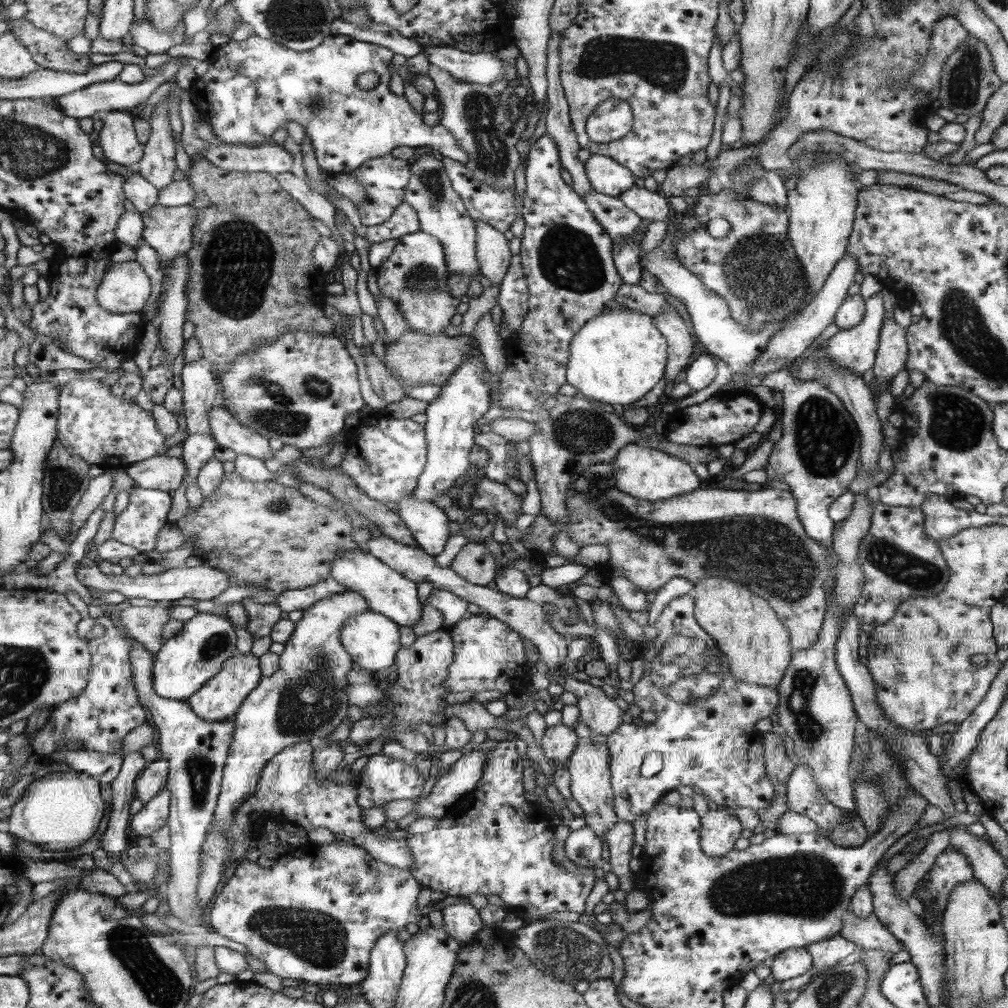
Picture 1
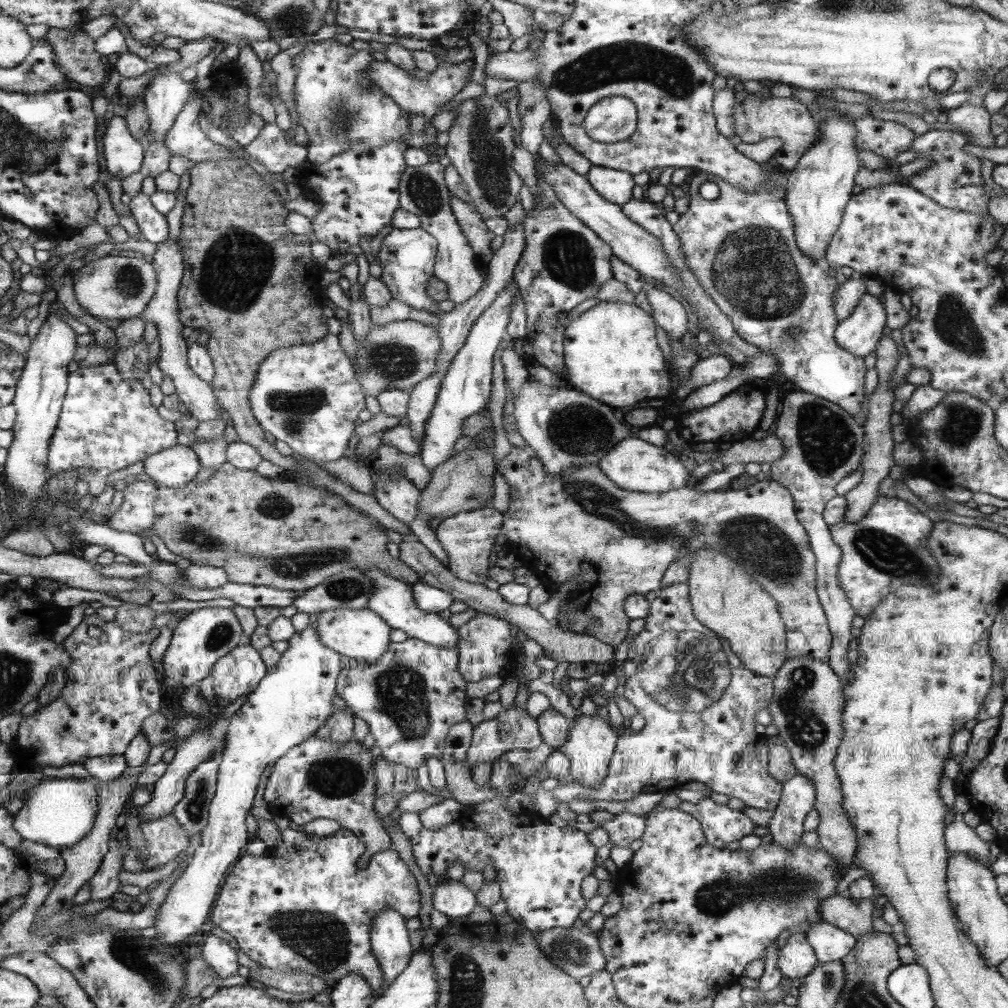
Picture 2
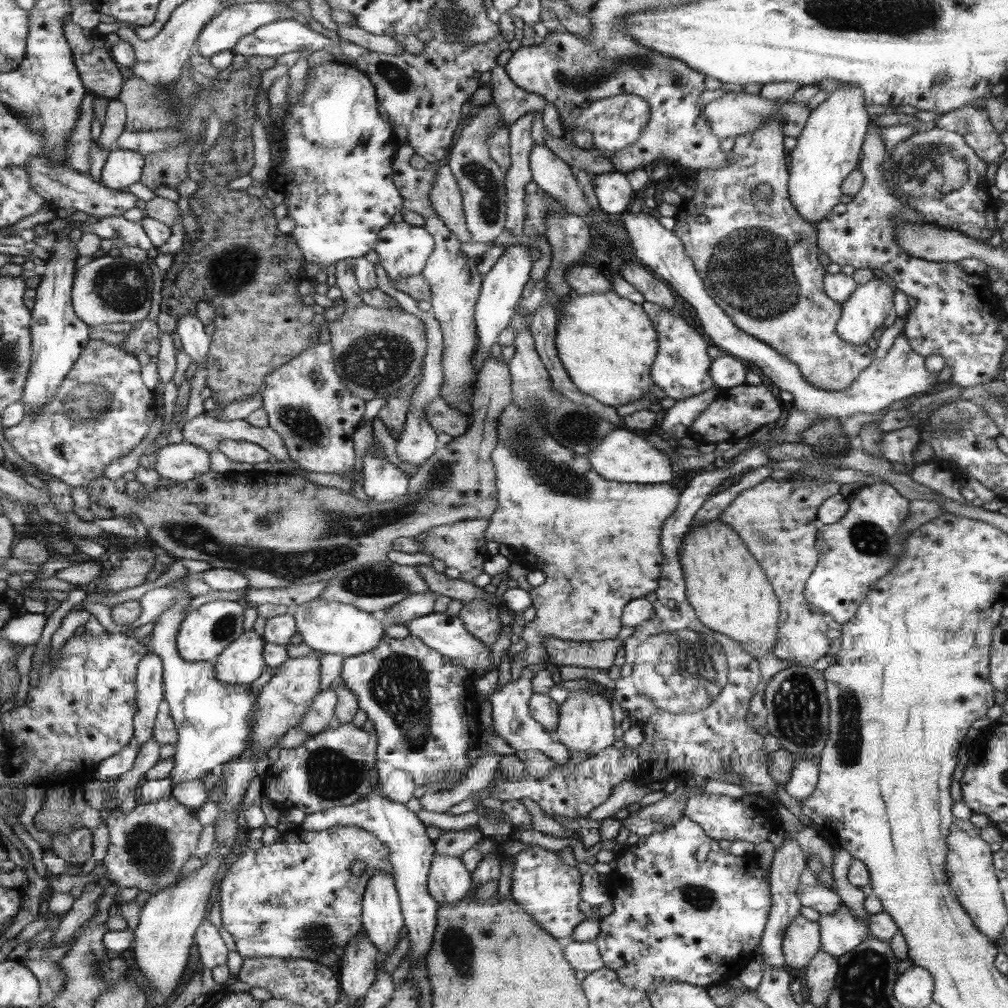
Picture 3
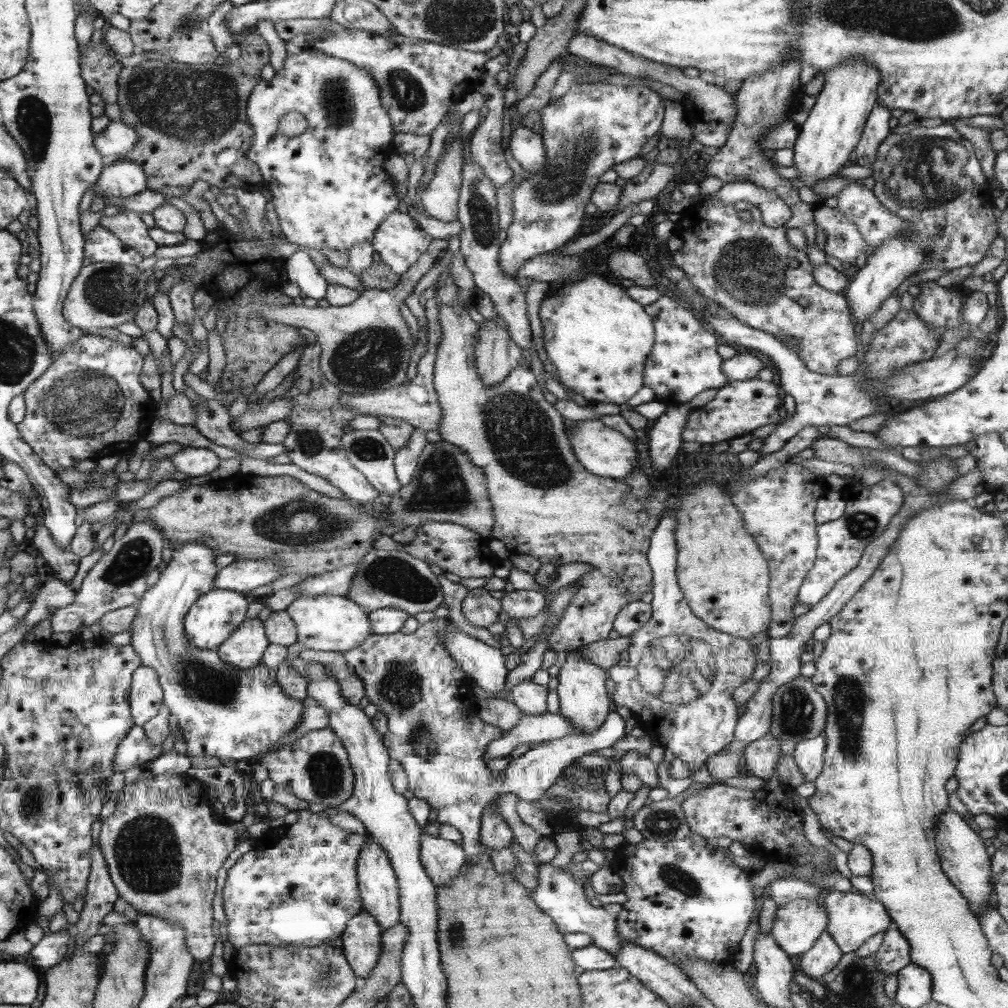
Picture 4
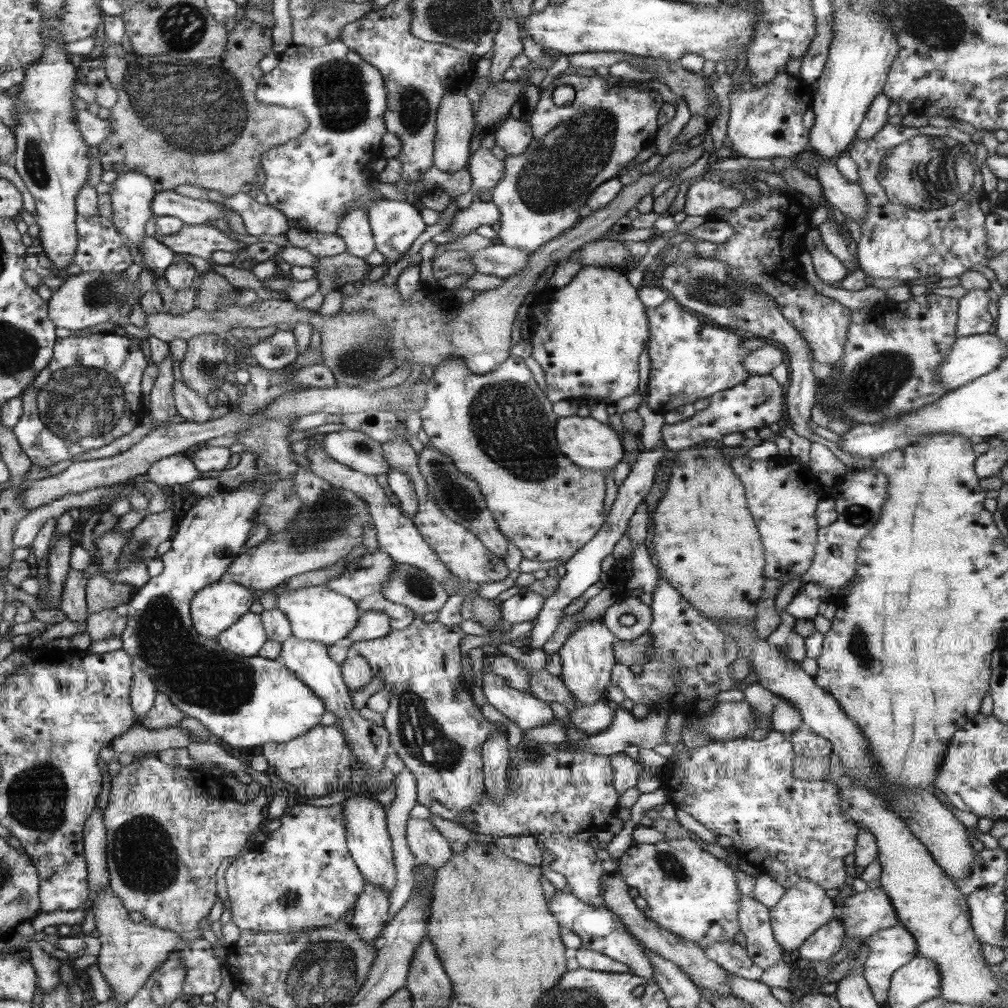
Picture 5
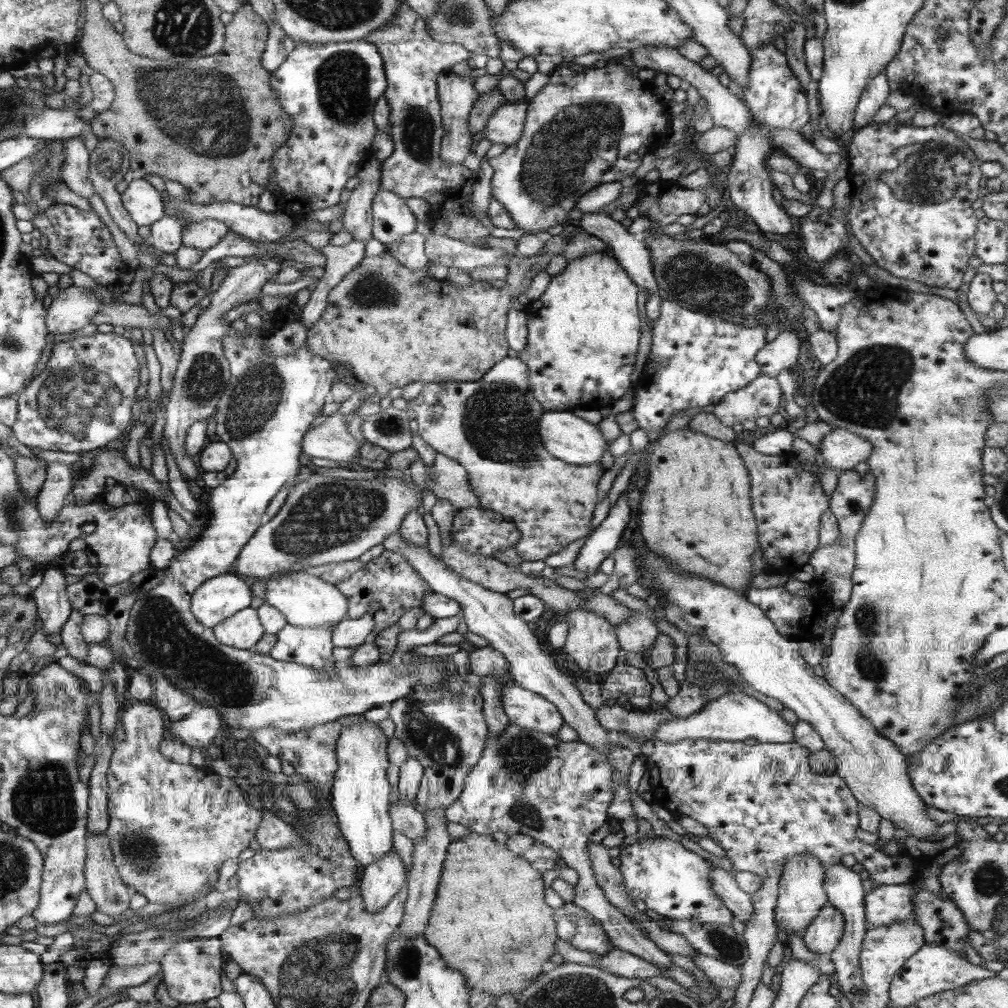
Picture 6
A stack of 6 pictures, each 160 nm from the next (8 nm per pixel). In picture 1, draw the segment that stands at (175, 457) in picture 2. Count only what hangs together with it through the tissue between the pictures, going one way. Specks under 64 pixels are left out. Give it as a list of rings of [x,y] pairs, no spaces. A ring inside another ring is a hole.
[[[165,455],[142,460],[142,463],[132,464],[125,471],[135,486],[152,491],[173,493],[186,480],[186,462],[182,458]]]

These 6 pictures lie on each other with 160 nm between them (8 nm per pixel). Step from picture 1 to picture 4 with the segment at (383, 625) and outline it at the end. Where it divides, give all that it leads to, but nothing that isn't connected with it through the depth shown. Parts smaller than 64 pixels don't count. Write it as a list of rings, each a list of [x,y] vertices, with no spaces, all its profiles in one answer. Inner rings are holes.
[[[300,596],[285,611],[295,622],[297,642],[306,649],[343,654],[361,646],[374,631],[369,613],[348,596]]]

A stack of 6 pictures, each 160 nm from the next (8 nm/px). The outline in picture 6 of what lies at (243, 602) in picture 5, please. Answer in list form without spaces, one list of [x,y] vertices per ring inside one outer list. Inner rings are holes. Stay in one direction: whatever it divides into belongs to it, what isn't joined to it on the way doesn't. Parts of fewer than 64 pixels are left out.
[[[232,570],[207,580],[193,592],[192,611],[206,628],[213,629],[248,608],[250,602],[250,586]]]

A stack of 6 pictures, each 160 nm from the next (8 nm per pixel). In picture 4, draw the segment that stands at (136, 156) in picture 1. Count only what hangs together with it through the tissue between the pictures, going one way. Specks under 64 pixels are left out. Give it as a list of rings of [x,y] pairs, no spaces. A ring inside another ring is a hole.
[[[126,158],[106,165],[95,184],[108,197],[139,195],[148,187],[148,177],[142,165]]]

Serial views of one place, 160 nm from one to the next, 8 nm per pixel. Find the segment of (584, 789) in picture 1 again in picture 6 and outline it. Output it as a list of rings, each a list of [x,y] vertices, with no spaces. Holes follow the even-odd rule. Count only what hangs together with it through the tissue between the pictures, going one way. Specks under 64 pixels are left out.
[[[575,608],[567,613],[566,620],[569,622],[569,634],[563,646],[564,652],[570,654],[576,666],[584,672],[592,672],[592,674],[610,672],[616,666],[616,658],[621,649],[616,627],[610,624],[605,617],[598,616],[596,612],[587,610],[587,608]]]

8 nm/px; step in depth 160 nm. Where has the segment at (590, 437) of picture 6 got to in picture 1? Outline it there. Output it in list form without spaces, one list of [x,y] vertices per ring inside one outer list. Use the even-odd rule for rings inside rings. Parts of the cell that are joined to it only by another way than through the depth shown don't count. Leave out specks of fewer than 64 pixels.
[[[629,443],[624,446],[611,462],[614,466],[614,486],[617,490],[634,496],[639,500],[652,503],[698,491],[702,486],[702,479],[694,471],[694,466],[680,458],[665,454],[664,451],[652,449],[645,445]]]

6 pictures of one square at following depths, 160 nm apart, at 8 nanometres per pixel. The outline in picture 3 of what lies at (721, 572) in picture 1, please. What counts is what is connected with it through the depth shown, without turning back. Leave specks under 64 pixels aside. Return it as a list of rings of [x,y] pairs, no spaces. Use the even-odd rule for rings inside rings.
[[[537,398],[537,402],[531,408],[520,408],[512,399],[509,406],[498,417],[496,424],[498,441],[496,441],[496,447],[494,447],[492,455],[490,455],[490,460],[493,460],[497,474],[497,507],[494,514],[489,518],[489,525],[485,530],[485,538],[488,541],[493,540],[499,544],[506,544],[515,554],[516,560],[529,571],[542,571],[547,575],[547,579],[542,585],[538,588],[533,588],[529,592],[532,599],[532,606],[536,610],[536,619],[530,622],[524,622],[523,624],[524,629],[522,630],[521,638],[527,641],[528,647],[513,657],[513,663],[511,664],[512,680],[519,678],[521,673],[525,672],[526,666],[544,662],[545,645],[542,644],[544,637],[555,636],[562,640],[575,640],[580,642],[614,640],[618,638],[618,632],[622,630],[623,626],[621,614],[626,604],[639,598],[645,598],[646,594],[650,594],[652,590],[658,588],[658,583],[661,579],[662,563],[664,563],[664,554],[662,554],[662,548],[660,548],[662,525],[677,510],[679,505],[678,500],[680,499],[678,490],[667,483],[640,485],[605,480],[600,473],[594,470],[586,455],[574,453],[574,450],[558,443],[557,438],[548,435],[546,427],[544,427],[544,417],[542,417],[542,414],[546,414],[546,410],[543,408],[543,404],[541,404],[539,398]],[[768,478],[762,484],[748,488],[740,492],[721,513],[719,519],[727,524],[746,544],[746,549],[752,557],[760,563],[764,569],[764,574],[771,582],[772,588],[780,601],[778,619],[778,638],[774,645],[773,653],[781,660],[789,660],[792,664],[811,667],[818,658],[831,653],[834,644],[826,637],[828,630],[828,617],[825,613],[813,613],[810,603],[804,596],[805,584],[812,571],[816,569],[819,560],[817,552],[817,510],[826,498],[840,493],[841,484],[838,482],[818,483],[814,479],[798,479],[798,481],[788,478],[776,481]]]

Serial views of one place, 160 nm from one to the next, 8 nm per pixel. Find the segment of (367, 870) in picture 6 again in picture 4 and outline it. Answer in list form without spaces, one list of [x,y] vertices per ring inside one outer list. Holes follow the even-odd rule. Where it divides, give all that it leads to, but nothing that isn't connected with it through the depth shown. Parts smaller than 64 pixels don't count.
[[[362,908],[362,912],[350,920],[338,943],[346,954],[346,961],[353,966],[358,980],[369,978],[381,959],[382,926],[374,921],[374,916]]]

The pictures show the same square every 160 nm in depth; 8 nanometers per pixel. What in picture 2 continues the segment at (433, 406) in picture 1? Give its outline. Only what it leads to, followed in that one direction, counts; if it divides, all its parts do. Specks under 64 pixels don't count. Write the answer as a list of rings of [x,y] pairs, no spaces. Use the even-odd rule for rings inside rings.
[[[511,281],[504,287],[504,290],[483,312],[475,325],[470,329],[466,342],[452,358],[448,370],[442,377],[436,402],[424,430],[424,442],[422,442],[421,458],[424,467],[434,472],[452,457],[456,457],[454,444],[462,438],[462,422],[466,418],[482,413],[487,408],[492,390],[492,358],[502,342],[507,338],[506,325],[509,323],[510,307],[513,303],[513,296],[520,292],[517,284]]]

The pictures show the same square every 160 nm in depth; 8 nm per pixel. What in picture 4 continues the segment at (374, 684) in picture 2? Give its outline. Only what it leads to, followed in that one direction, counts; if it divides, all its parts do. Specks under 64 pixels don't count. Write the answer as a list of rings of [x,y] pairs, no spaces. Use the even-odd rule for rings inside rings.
[[[435,618],[420,624],[414,633],[371,634],[361,646],[344,652],[342,662],[347,663],[365,684],[365,696],[370,699],[370,703],[386,715],[388,732],[382,736],[385,747],[389,749],[390,758],[396,759],[406,771],[409,790],[413,792],[413,796],[424,798],[432,809],[437,810],[437,820],[440,823],[450,824],[461,832],[463,837],[458,843],[465,849],[469,858],[484,852],[479,841],[481,819],[487,804],[498,798],[498,795],[506,793],[515,794],[530,803],[539,800],[545,796],[548,788],[557,783],[565,768],[575,762],[576,758],[584,754],[594,754],[594,751],[600,748],[610,748],[626,735],[626,721],[618,712],[610,712],[601,728],[592,734],[572,734],[558,740],[541,742],[537,747],[512,759],[504,772],[490,771],[486,767],[484,754],[488,750],[489,742],[498,740],[504,734],[497,726],[486,724],[478,716],[478,709],[472,710],[474,700],[470,700],[468,696],[470,680],[439,642],[439,634],[449,629],[449,622],[450,619]]]

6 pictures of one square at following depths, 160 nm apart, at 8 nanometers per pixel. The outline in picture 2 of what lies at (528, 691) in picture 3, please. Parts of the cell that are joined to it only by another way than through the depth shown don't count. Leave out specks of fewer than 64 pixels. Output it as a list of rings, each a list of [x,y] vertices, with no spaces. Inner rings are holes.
[[[513,704],[510,709],[502,709],[499,715],[493,719],[486,719],[473,727],[473,739],[467,750],[467,766],[474,768],[484,762],[493,762],[502,754],[514,748],[532,750],[542,744],[536,717],[522,711]]]

